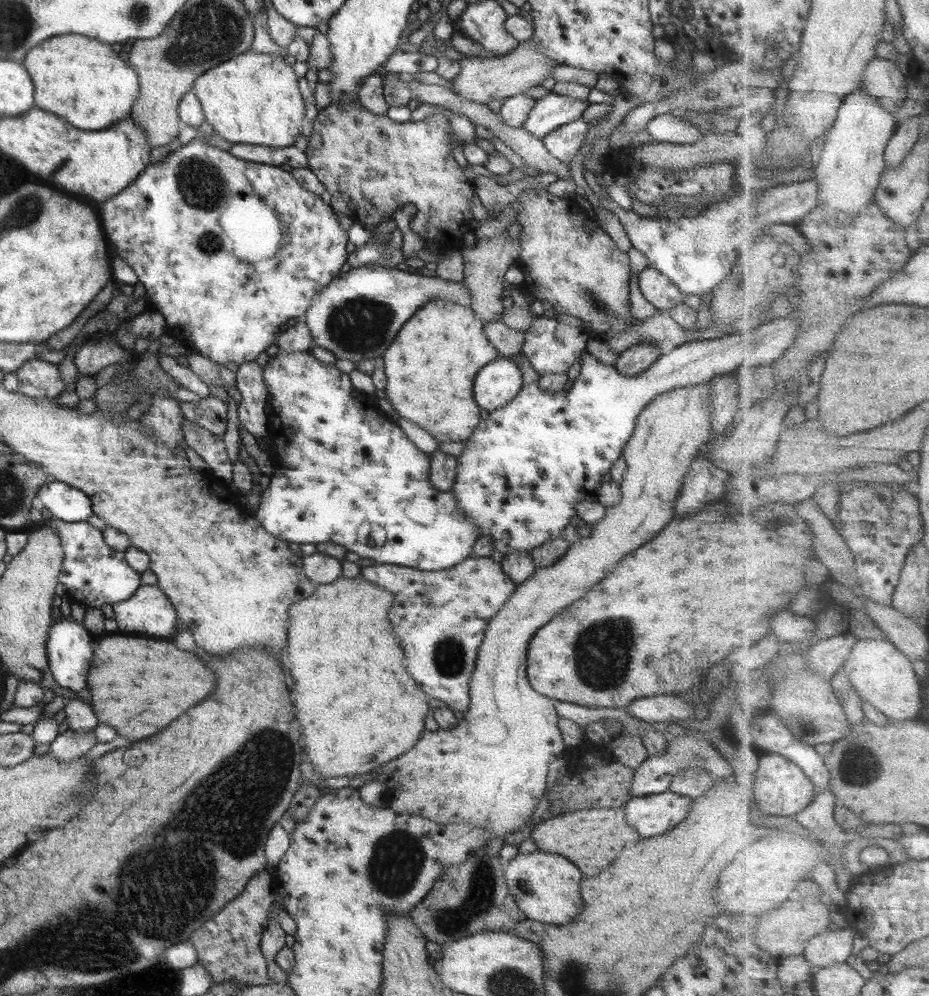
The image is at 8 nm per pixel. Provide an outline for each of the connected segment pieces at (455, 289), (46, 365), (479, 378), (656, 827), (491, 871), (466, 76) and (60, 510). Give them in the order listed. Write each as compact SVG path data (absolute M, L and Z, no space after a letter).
M361 266L361 268L352 268L349 272L335 277L332 283L328 284L323 292L318 294L313 304L307 308L304 320L315 346L330 350L336 358L352 360L355 363L363 358L382 357L384 351L394 341L398 330L410 320L410 317L414 316L415 312L418 312L418 308L439 299L466 308L471 306L471 293L463 281L451 282L442 280L440 277L430 278L430 276L411 274L404 267L388 269L383 266Z
M32 358L15 372L19 380L18 391L31 398L44 397L56 400L65 392L58 364Z
M499 356L478 371L472 391L479 409L494 411L509 404L522 387L522 369L512 358Z
M670 790L657 795L648 794L648 796L630 797L624 806L626 821L644 838L660 836L660 834L666 834L670 828L676 828L676 826L680 825L687 818L687 814L690 813L692 804L690 797L680 796Z
M482 849L470 851L462 863L446 867L445 874L408 913L428 941L441 945L476 932L506 932L526 919L506 885L500 855L487 854Z
M526 41L519 43L518 48L507 55L490 58L469 57L459 61L460 73L450 80L450 90L458 93L469 101L487 104L491 100L506 100L511 96L525 93L526 90L538 86L552 76L552 70L557 66L550 57L542 55L536 47Z
M60 480L42 484L35 498L39 507L52 512L52 518L64 522L84 522L93 515L90 497Z

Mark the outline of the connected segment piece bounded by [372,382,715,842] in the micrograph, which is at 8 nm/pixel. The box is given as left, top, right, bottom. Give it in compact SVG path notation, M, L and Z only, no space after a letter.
M706 382L706 383L700 383L700 384L696 384L696 385L692 385L692 386L689 386L689 387L682 387L682 388L676 388L676 389L674 389L674 390L671 390L671 391L668 391L668 392L665 392L665 393L664 393L664 394L662 394L662 395L660 395L660 396L658 396L658 397L657 397L657 398L656 398L656 399L655 399L655 400L654 400L654 401L653 401L653 402L650 402L650 403L649 403L649 404L648 404L648 405L647 405L647 406L646 406L646 408L644 408L644 410L643 410L643 411L642 411L642 412L641 412L641 413L640 413L640 414L639 414L639 415L638 415L638 416L637 416L637 422L636 422L636 426L635 426L635 429L634 429L634 432L633 432L633 433L632 433L632 436L630 436L630 440L628 440L628 442L626 442L626 444L624 444L624 446L623 446L623 448L622 448L622 456L624 456L624 460L625 460L625 462L626 462L626 470L625 470L625 474L624 474L624 475L623 475L623 476L622 476L622 482L620 482L620 483L619 483L619 487L620 487L620 493L622 493L622 496L620 496L620 502L618 502L618 504L616 504L616 506L613 506L613 507L612 507L612 506L610 506L610 507L606 507L606 516L603 516L603 517L602 517L602 520L598 520L598 522L597 522L597 523L596 523L596 524L592 524L592 532L591 532L591 534L590 534L590 536L588 536L588 537L580 537L580 538L579 538L579 540L578 540L578 542L575 542L575 543L573 543L573 544L570 544L570 546L569 546L569 548L568 548L568 550L566 550L566 552L564 552L564 557L562 557L562 558L560 558L560 560L558 560L558 562L556 562L556 564L550 564L550 566L546 566L546 568L538 568L538 570L534 570L534 571L533 571L533 572L532 572L532 574L530 574L530 576L528 576L528 580L526 580L526 582L522 582L522 584L520 584L520 585L519 585L519 586L518 586L518 587L516 587L516 588L515 588L515 590L514 590L514 592L513 592L513 594L512 594L512 596L510 596L510 598L508 598L508 600L506 600L506 604L503 604L503 606L502 606L502 608L500 608L500 610L498 610L498 612L497 612L497 613L496 613L496 616L494 616L494 618L493 618L493 619L492 619L492 620L490 620L490 622L488 622L488 624L487 624L487 626L486 626L486 630L484 630L484 636L483 636L483 641L482 641L482 644L481 644L481 645L480 645L480 646L479 646L479 649L478 649L478 654L477 654L477 657L476 657L476 662L475 662L475 667L474 667L474 670L473 670L473 671L472 671L472 674L471 674L471 678L470 678L470 682L469 682L469 687L470 687L470 692L469 692L469 693L470 693L470 704L469 704L469 706L468 706L468 708L467 708L467 710L466 710L466 711L464 711L464 712L463 712L463 715L464 715L464 717L463 717L463 720L461 720L461 721L459 721L459 722L458 722L458 724L456 724L456 728L452 728L452 730L442 730L442 728L439 728L439 730L438 730L438 731L436 731L436 732L432 732L432 731L430 731L430 730L426 730L426 729L424 729L424 732L422 732L422 734L421 734L421 735L420 735L420 739L419 739L419 740L418 740L418 742L416 742L416 745L414 745L414 746L413 746L413 748L412 748L412 749L411 749L411 750L408 750L408 752L406 752L406 753L405 753L405 754L402 754L402 756L400 756L400 757L399 757L399 758L396 758L396 759L395 759L395 760L392 760L392 761L391 761L391 762L388 762L388 763L386 763L386 764L383 764L383 766L382 766L382 767L379 767L379 768L378 768L378 769L377 769L377 770L376 770L376 771L373 771L373 772L372 772L372 773L374 773L374 772L378 772L378 779L377 779L377 780L374 780L374 782L382 782L382 784L384 784L384 787L385 787L385 788L386 788L386 790L387 790L387 802L386 802L386 806L387 806L387 807L388 807L388 808L390 808L390 809L391 809L391 810L392 810L392 811L394 811L394 812L398 812L398 813L407 813L407 814L410 814L410 815L412 815L412 816L422 816L422 817L423 817L423 818L426 818L426 819L428 819L428 820L430 820L430 821L431 821L431 822L434 822L434 823L438 823L438 824L441 824L441 825L457 825L457 824L460 824L460 823L476 823L476 827L482 827L482 828L484 828L484 829L488 829L488 833L490 833L490 838L488 838L488 840L486 840L486 842L490 842L490 840L492 840L492 839L493 839L493 838L496 838L496 837L499 837L499 836L506 836L506 837L507 837L507 836L508 836L508 835L509 835L509 834L510 834L510 833L511 833L511 832L514 832L514 830L516 830L516 828L522 828L522 826L524 826L524 824L528 824L528 823L530 823L530 821L531 821L531 817L532 817L532 815L533 815L533 814L534 814L534 811L535 811L535 809L536 809L536 808L537 808L537 806L538 806L538 804L539 804L539 802L540 802L540 799L541 799L541 798L542 798L542 796L544 796L544 791L545 791L545 790L546 790L546 789L547 789L547 784L546 784L546 782L547 782L547 780L546 780L546 778L547 778L547 775L548 775L548 769L549 769L549 765L550 765L550 764L551 764L551 762L552 762L552 761L554 761L554 759L556 759L556 758L557 758L557 757L560 757L560 755L563 755L563 754L564 754L564 753L565 753L565 752L566 752L566 750L567 750L567 748L566 748L566 745L565 745L565 743L564 743L564 742L563 742L563 738L562 738L562 733L561 733L561 732L560 732L560 729L559 729L559 728L558 728L558 720L559 720L559 718L560 718L560 717L561 717L561 716L560 716L560 715L558 715L558 713L557 713L557 712L556 712L556 707L554 707L554 704L556 704L556 700L554 700L554 699L551 699L551 698L548 698L548 697L546 697L546 696L542 696L542 695L541 695L541 694L538 694L538 692L536 692L536 690L534 690L534 689L533 689L533 688L532 688L532 686L531 686L531 684L530 684L530 682L529 682L529 680L528 680L528 677L527 677L527 674L526 674L526 665L527 665L527 650L528 650L528 645L529 645L529 640L530 640L530 639L531 639L531 638L532 638L532 637L533 637L533 636L534 636L534 633L535 633L535 632L536 632L536 631L537 631L537 630L538 630L538 629L539 629L539 628L542 628L542 626L544 626L544 625L545 625L545 624L548 624L548 623L549 623L549 622L550 622L550 621L551 621L551 620L552 620L552 619L553 619L553 618L554 618L554 615L557 615L557 614L558 614L558 613L560 613L560 611L563 611L563 610L564 610L564 609L565 609L565 608L566 608L566 607L569 607L569 606L570 606L570 605L571 605L571 604L572 604L572 603L574 603L574 602L576 602L576 600L578 600L578 599L581 599L581 598L582 598L582 596L584 596L584 595L585 595L585 594L586 594L586 592L588 592L588 591L589 591L589 590L590 590L590 589L591 589L591 588L592 588L592 586L595 586L595 584L596 584L596 583L599 583L599 582L600 582L600 580L602 580L602 579L604 579L604 577L606 577L606 575L608 575L608 574L610 574L610 573L612 573L612 571L614 571L614 567L616 567L616 565L618 565L618 563L620 563L620 561L622 561L622 559L623 559L623 558L624 558L624 557L626 557L626 556L628 556L628 555L629 555L629 554L630 554L630 553L632 553L632 552L634 552L634 551L635 551L635 550L636 550L636 549L638 549L638 548L641 548L641 547L642 547L642 546L644 546L644 545L646 545L646 544L647 544L647 543L648 543L648 542L649 542L649 541L650 541L650 539L652 539L652 538L653 538L653 537L654 537L654 536L655 536L655 535L657 535L657 534L658 534L658 533L659 533L659 532L662 532L662 530L664 530L664 527L665 527L665 526L666 526L666 525L667 525L667 524L668 524L668 523L669 523L669 522L670 522L670 521L671 521L671 520L672 520L672 519L673 519L673 518L674 518L674 517L675 517L675 514L676 514L676 508L674 508L674 505L676 505L676 499L677 499L677 498L678 498L678 495L679 495L679 494L680 494L680 489L681 489L681 488L682 488L682 485L683 485L683 478L684 478L684 475L686 475L686 473L687 473L687 472L688 472L688 469L689 469L689 468L690 468L690 465L691 465L691 464L692 464L692 461L693 461L693 459L694 459L694 458L695 458L695 457L696 457L696 454L698 454L698 450L699 450L699 449L700 449L700 448L701 448L701 447L702 447L702 446L703 446L703 445L705 445L705 444L706 444L706 443L707 443L707 442L708 442L708 440L710 440L710 434L712 434L712 421L710 421L710 412L712 412L712 409L713 409L713 405L712 405L712 398L713 398L713 397L714 397L714 394L715 394L715 393L714 393L714 391L712 391L712 387L710 387L710 383L708 383L708 382Z

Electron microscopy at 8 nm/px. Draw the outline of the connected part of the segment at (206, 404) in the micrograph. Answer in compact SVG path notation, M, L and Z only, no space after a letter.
M203 400L196 402L179 402L180 410L186 419L196 422L216 436L224 436L228 420L228 406L222 400Z

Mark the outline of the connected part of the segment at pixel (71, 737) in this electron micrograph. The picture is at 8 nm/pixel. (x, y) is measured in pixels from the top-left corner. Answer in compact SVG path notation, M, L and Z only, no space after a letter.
M66 730L58 734L49 745L49 754L56 761L74 761L84 757L94 745L98 744L94 732L74 732Z

